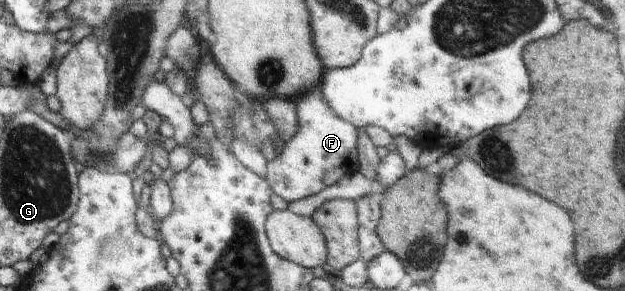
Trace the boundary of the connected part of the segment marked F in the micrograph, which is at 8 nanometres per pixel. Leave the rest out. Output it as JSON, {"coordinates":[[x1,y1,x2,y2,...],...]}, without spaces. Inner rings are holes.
{"coordinates":[[316,85,310,91,296,101,296,113,300,117,297,132,278,150,277,158,267,163,266,181,276,195,288,202,316,195,343,176,361,170,357,154,358,128,333,115,322,97,321,86]]}

